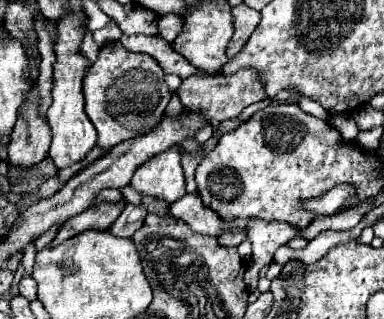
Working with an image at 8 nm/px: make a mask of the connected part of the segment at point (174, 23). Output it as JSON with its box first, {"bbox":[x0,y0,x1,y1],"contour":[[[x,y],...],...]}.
{"bbox":[158,17,180,43],"contour":[[[160,17],[158,19],[158,37],[162,37],[164,41],[172,43],[176,39],[176,29],[180,29],[180,17]]]}

